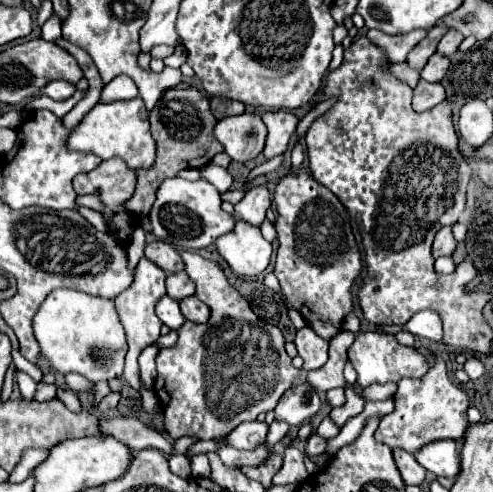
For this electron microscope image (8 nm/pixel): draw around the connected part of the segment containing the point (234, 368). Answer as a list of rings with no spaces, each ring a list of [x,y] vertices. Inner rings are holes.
[[[182,251],[182,259],[186,263],[186,273],[196,283],[196,297],[204,301],[210,307],[210,319],[206,325],[190,323],[186,321],[178,329],[178,341],[174,347],[160,349],[156,357],[156,383],[154,391],[164,405],[164,423],[168,435],[176,441],[184,435],[194,435],[198,439],[216,439],[228,435],[234,427],[238,427],[244,421],[254,421],[260,411],[272,411],[284,391],[290,389],[292,381],[298,377],[298,369],[292,365],[292,359],[288,357],[284,349],[284,335],[276,325],[260,321],[248,301],[228,283],[222,269],[202,255],[196,255],[192,251]],[[246,347],[246,353],[240,351],[228,351],[228,349],[240,349]]]

